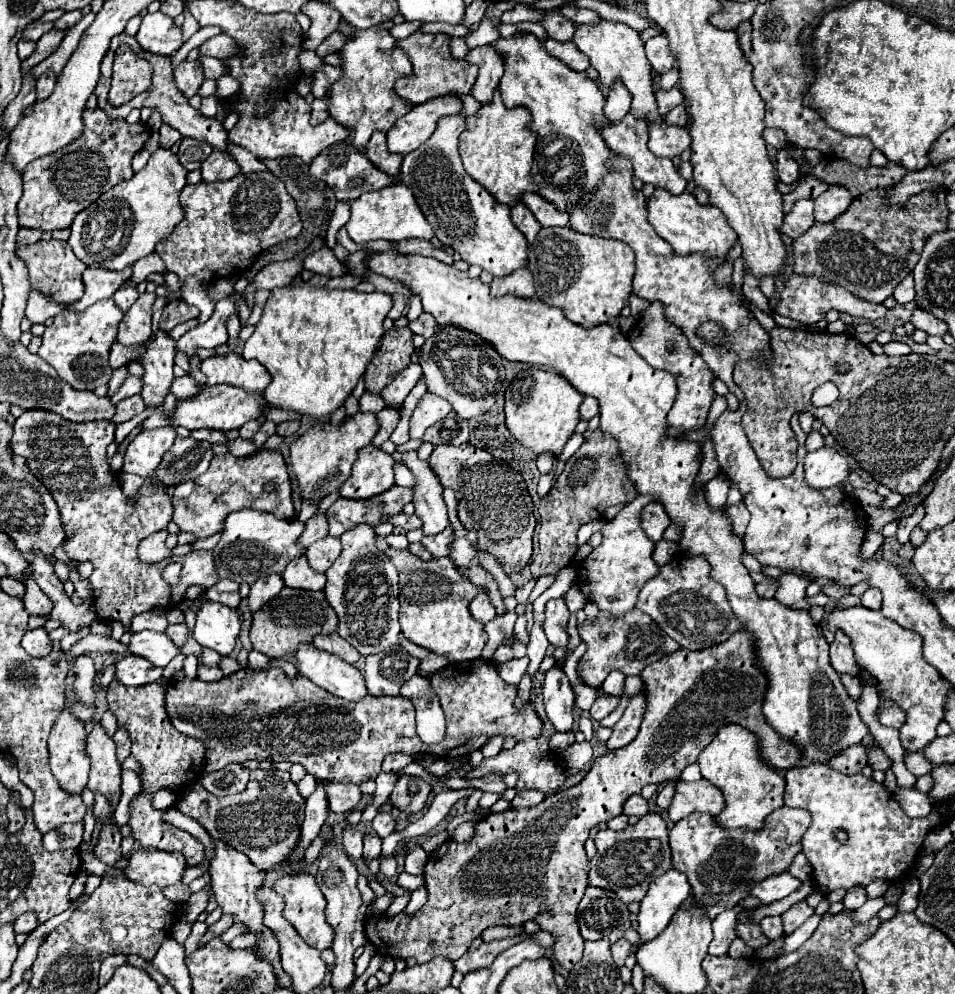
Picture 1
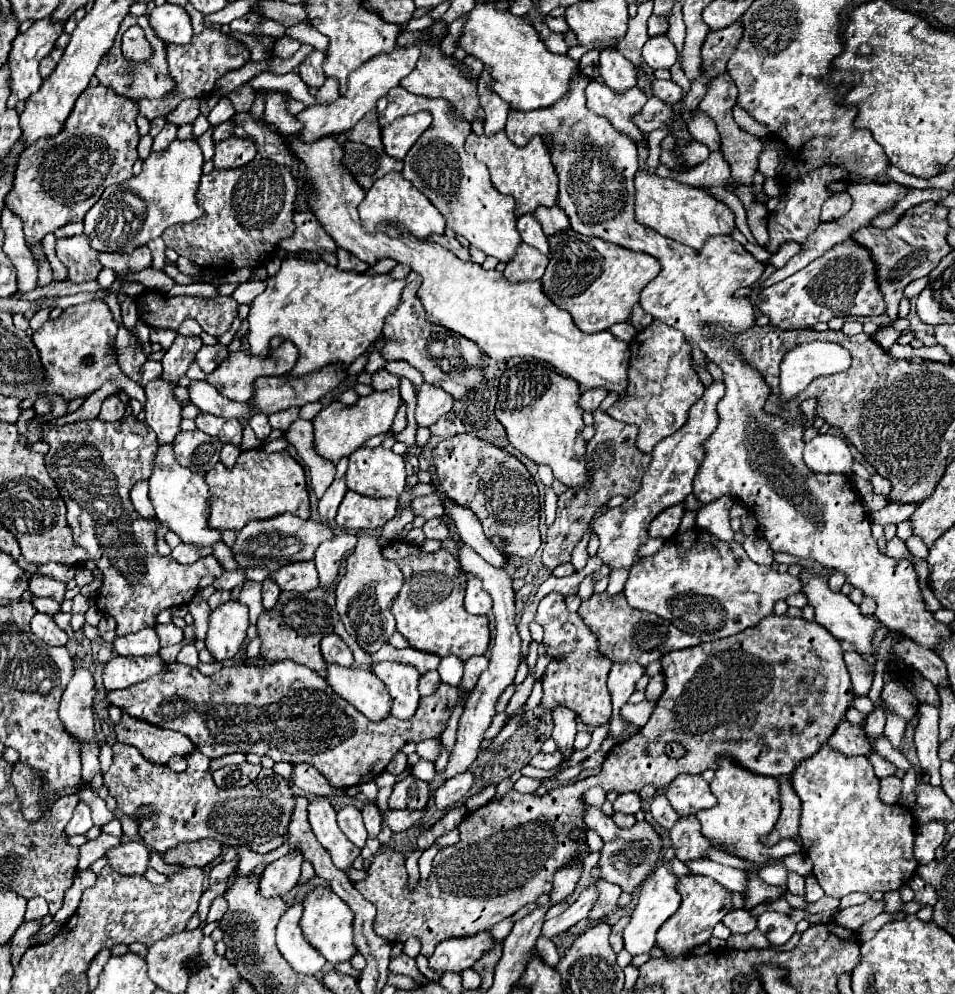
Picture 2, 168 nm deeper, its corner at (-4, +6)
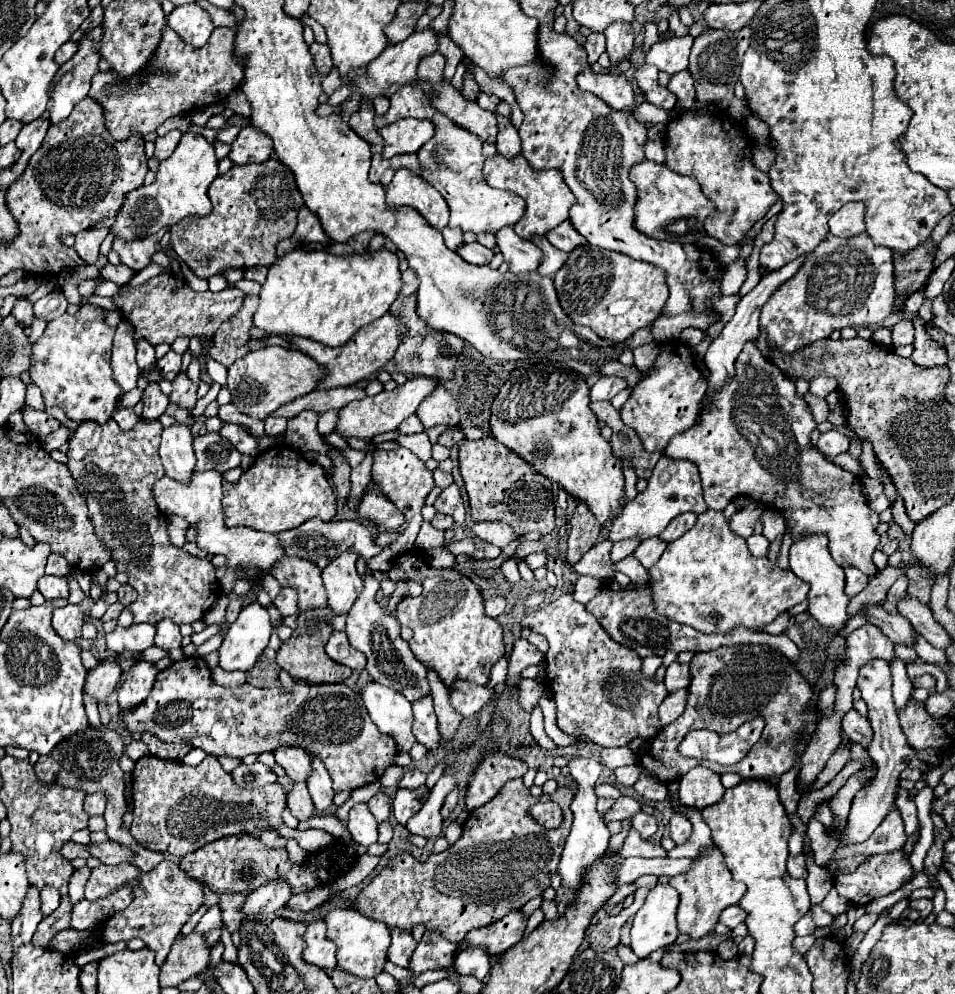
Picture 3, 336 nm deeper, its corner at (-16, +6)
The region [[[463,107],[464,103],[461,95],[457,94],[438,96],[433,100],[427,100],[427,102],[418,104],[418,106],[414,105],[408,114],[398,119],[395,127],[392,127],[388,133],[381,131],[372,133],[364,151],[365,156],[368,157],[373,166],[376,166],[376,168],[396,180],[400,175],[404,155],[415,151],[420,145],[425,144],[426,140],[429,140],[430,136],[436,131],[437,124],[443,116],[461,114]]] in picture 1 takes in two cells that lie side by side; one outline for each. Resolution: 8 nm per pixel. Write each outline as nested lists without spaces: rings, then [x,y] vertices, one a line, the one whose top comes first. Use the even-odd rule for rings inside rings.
[[[457,94],[438,96],[418,106],[414,105],[412,110],[401,116],[395,127],[386,133],[388,151],[397,155],[407,155],[415,151],[430,139],[443,116],[461,114],[463,107],[461,95]]]
[[[373,132],[364,153],[373,166],[391,176],[392,179],[396,180],[399,177],[404,155],[388,151],[386,133]]]

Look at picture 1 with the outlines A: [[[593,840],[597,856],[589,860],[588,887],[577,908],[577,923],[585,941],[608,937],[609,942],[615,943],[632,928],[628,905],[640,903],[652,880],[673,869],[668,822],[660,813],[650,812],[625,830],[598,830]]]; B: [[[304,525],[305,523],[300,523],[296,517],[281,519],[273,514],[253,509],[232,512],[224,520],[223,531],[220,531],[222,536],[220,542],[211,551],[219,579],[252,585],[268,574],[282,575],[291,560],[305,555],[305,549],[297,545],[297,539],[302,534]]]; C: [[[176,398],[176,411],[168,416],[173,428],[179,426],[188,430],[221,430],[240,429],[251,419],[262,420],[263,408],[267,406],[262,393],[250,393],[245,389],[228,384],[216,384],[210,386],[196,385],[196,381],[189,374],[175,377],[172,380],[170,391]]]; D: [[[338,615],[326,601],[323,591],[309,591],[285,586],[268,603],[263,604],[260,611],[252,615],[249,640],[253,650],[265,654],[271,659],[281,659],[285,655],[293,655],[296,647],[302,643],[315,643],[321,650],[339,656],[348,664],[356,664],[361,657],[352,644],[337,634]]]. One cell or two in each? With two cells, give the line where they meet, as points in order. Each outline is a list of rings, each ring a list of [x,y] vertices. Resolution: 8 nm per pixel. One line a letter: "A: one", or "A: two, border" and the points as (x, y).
A: two, border (588, 885), (595, 885), (613, 891), (627, 905)
B: one
C: two, border (200, 387), (197, 394), (189, 398), (179, 399)
D: two, border (336, 633), (317, 634), (312, 639), (313, 642)

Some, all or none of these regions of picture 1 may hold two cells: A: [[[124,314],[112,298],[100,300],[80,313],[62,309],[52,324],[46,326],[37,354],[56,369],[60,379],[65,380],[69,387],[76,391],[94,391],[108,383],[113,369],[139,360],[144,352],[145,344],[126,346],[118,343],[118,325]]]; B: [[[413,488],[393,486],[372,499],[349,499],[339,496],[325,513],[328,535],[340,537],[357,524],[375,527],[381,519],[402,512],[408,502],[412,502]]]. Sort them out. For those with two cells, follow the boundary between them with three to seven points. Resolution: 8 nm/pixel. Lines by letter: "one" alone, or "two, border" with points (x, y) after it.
A: two, border (116, 340), (109, 348), (108, 353), (108, 363), (113, 368)
B: one

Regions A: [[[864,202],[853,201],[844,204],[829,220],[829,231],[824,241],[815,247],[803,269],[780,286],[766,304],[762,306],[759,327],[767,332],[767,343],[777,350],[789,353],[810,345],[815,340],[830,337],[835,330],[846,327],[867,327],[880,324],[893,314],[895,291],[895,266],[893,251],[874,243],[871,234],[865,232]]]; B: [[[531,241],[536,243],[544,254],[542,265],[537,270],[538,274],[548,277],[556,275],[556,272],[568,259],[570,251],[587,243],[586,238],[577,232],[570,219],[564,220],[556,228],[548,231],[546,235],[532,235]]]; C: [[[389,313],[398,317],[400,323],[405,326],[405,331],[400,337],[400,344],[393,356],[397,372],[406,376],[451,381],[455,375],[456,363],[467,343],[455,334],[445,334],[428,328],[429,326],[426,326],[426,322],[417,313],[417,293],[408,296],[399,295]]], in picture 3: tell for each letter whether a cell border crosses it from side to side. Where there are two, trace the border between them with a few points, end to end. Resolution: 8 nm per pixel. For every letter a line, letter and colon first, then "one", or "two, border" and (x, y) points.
A: two, border (864, 231), (862, 230), (848, 237), (828, 233)
B: two, border (545, 235), (554, 246), (567, 253)
C: one

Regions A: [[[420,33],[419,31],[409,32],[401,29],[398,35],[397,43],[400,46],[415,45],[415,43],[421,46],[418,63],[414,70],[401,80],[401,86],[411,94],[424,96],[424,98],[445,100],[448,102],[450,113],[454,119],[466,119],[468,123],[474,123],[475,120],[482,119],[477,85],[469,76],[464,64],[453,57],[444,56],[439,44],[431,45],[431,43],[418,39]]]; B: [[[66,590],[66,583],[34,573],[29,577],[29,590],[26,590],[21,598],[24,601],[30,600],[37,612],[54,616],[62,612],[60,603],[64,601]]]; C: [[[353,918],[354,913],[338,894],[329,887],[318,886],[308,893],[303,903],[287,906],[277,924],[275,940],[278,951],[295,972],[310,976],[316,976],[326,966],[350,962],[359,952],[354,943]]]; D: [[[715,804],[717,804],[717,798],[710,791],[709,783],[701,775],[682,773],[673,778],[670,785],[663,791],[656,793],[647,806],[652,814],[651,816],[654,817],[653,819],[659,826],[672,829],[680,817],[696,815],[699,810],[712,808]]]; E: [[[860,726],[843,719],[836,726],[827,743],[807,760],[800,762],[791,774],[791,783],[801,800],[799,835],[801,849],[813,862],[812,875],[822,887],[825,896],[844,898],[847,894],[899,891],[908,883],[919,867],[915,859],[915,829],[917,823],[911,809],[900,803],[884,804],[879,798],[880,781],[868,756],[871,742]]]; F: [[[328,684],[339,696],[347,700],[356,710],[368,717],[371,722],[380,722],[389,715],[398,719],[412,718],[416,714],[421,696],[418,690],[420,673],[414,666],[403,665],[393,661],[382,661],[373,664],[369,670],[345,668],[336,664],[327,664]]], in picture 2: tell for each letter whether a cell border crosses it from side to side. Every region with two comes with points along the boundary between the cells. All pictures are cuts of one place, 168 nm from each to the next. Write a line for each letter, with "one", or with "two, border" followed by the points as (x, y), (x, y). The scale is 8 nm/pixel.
A: one
B: two, border (28, 591), (34, 596), (51, 597), (59, 603)
C: two, border (303, 903), (303, 910), (299, 920), (301, 932), (321, 953), (328, 965)
D: two, border (663, 791), (671, 807), (681, 816)
E: two, border (826, 745), (848, 756), (865, 755), (867, 757)
F: two, border (370, 668), (391, 696), (391, 714)

